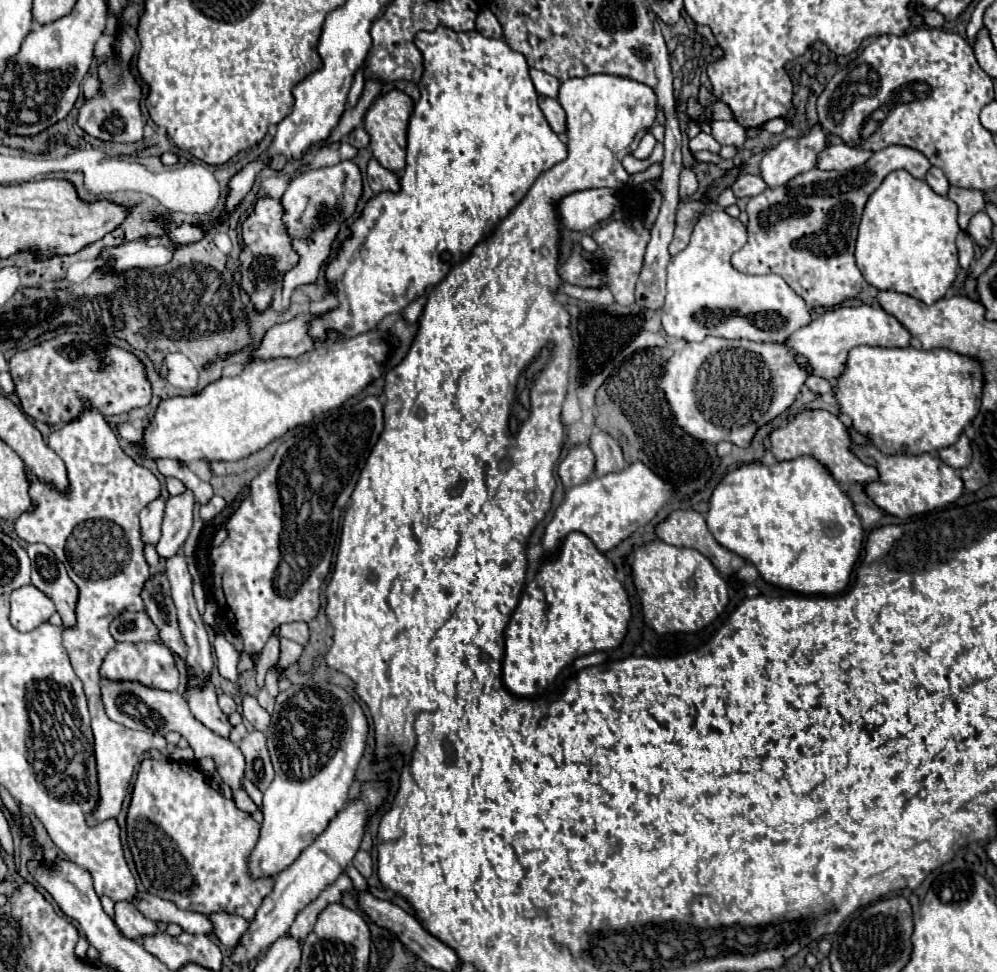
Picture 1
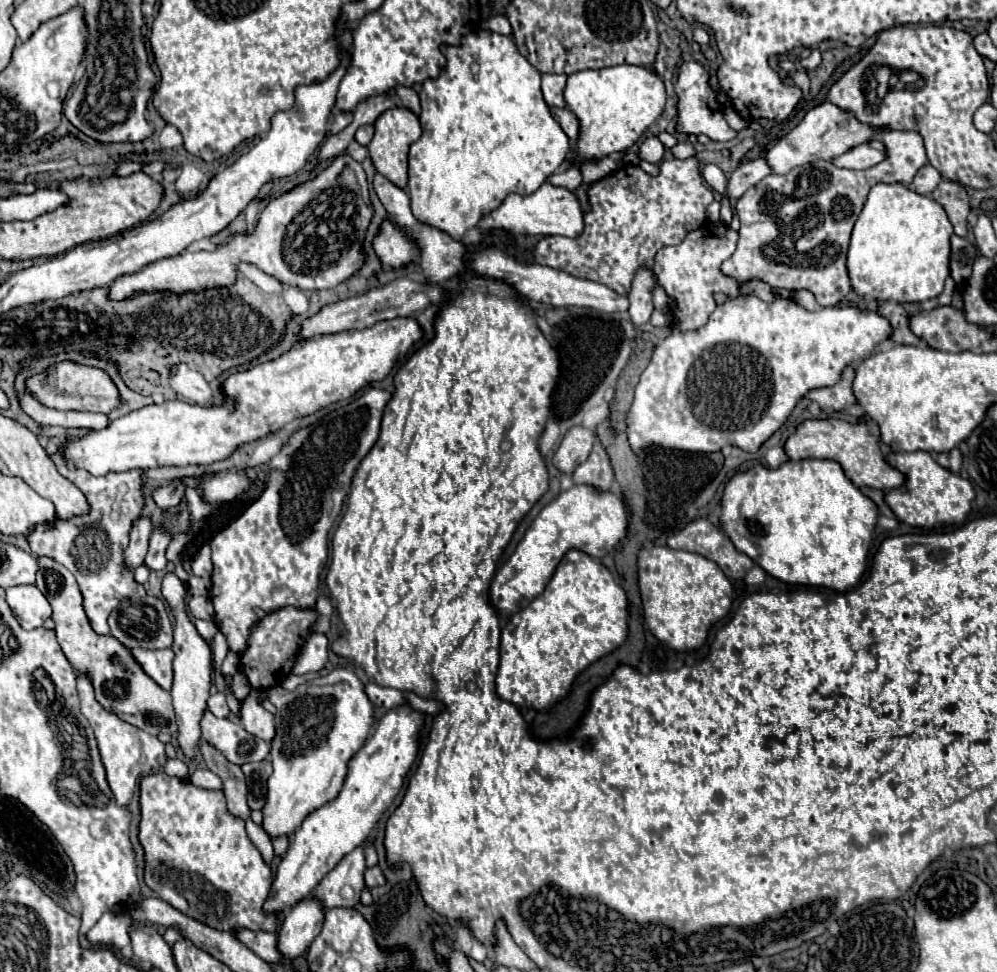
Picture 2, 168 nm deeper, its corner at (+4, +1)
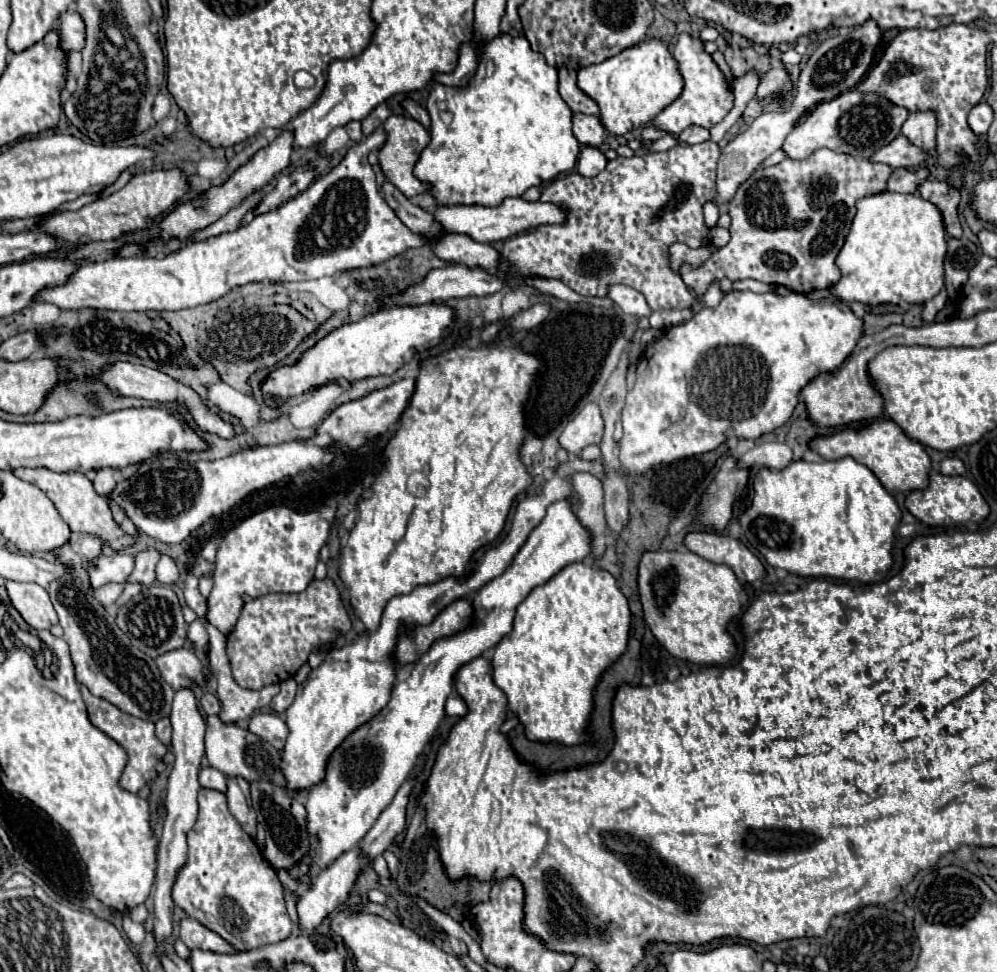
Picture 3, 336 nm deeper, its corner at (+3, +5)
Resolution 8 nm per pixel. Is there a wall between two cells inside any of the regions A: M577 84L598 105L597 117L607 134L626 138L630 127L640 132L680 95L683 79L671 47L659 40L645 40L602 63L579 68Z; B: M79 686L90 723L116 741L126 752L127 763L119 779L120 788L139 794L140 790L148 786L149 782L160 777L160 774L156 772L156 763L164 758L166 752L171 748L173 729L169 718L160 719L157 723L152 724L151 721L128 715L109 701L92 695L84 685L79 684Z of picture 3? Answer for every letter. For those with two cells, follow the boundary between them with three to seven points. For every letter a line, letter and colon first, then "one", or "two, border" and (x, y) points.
A: one
B: two, border (155, 724), (155, 736), (169, 749)

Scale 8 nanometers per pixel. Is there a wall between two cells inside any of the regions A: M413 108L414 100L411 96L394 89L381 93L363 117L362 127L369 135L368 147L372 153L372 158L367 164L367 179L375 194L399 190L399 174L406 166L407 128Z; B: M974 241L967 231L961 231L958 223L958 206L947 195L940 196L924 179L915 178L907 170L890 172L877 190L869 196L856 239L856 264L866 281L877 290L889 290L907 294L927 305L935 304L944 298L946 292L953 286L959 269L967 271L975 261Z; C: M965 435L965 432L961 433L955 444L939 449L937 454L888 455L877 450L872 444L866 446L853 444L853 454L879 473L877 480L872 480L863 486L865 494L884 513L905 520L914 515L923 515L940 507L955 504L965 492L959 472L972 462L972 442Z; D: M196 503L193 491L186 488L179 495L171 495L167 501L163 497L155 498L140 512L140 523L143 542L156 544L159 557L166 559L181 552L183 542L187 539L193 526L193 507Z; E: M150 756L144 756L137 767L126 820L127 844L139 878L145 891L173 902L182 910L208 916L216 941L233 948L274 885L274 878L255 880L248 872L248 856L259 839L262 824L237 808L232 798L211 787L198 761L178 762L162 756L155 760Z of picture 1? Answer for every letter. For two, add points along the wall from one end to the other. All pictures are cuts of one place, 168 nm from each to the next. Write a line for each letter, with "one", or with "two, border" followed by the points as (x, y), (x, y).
A: two, border (372, 157), (384, 167), (398, 174)
B: two, border (960, 230), (955, 239), (957, 260), (960, 267)
C: two, border (937, 454), (943, 462), (958, 472)
D: two, border (166, 501), (161, 520), (160, 536), (156, 543)
E: two, border (207, 915), (212, 911), (227, 911), (241, 915), (248, 921)

